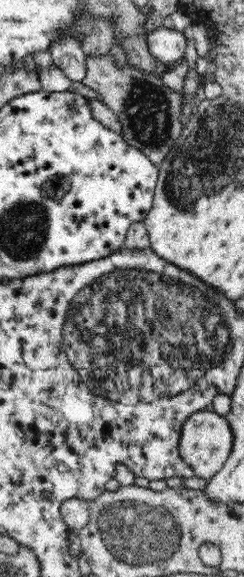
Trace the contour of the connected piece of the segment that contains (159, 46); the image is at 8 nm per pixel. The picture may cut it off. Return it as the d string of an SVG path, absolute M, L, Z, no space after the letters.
M163 26L149 33L146 39L149 53L164 69L175 66L184 58L187 39L183 32Z

